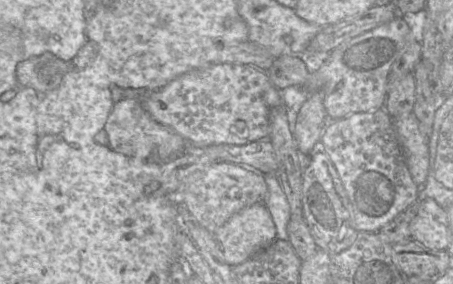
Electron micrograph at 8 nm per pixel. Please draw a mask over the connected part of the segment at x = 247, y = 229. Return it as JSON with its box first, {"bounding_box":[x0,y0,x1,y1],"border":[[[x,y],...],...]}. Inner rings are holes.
{"bounding_box":[214,204,276,265],"border":[[[265,204],[232,215],[214,234],[225,262],[239,265],[276,239],[276,226]]]}

